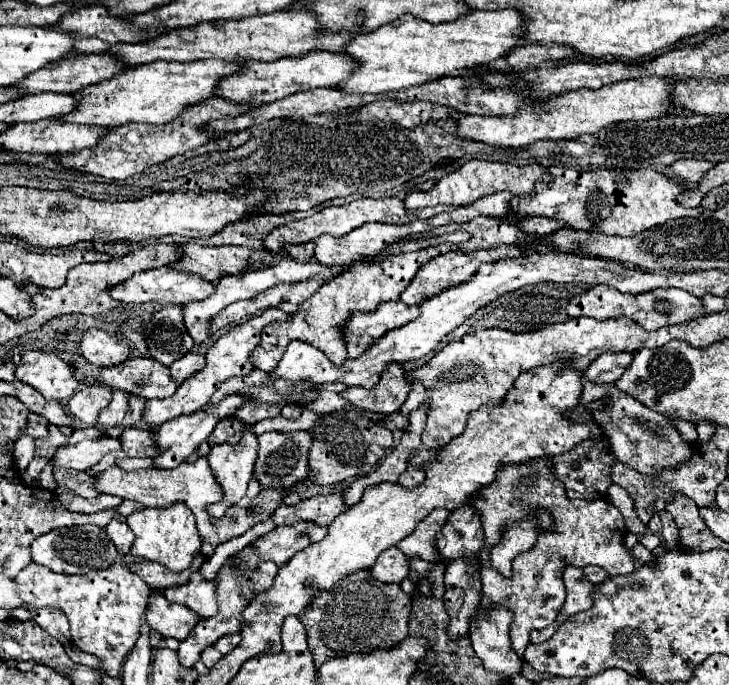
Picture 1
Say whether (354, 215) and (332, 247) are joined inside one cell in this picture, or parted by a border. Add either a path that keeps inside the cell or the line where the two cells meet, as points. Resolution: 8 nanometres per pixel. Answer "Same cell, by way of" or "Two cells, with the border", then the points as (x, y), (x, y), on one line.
Two cells, with the border (314, 241), (325, 234), (329, 234), (332, 237), (346, 236), (353, 230), (359, 229), (359, 226), (366, 225), (367, 222), (394, 225), (409, 223)

